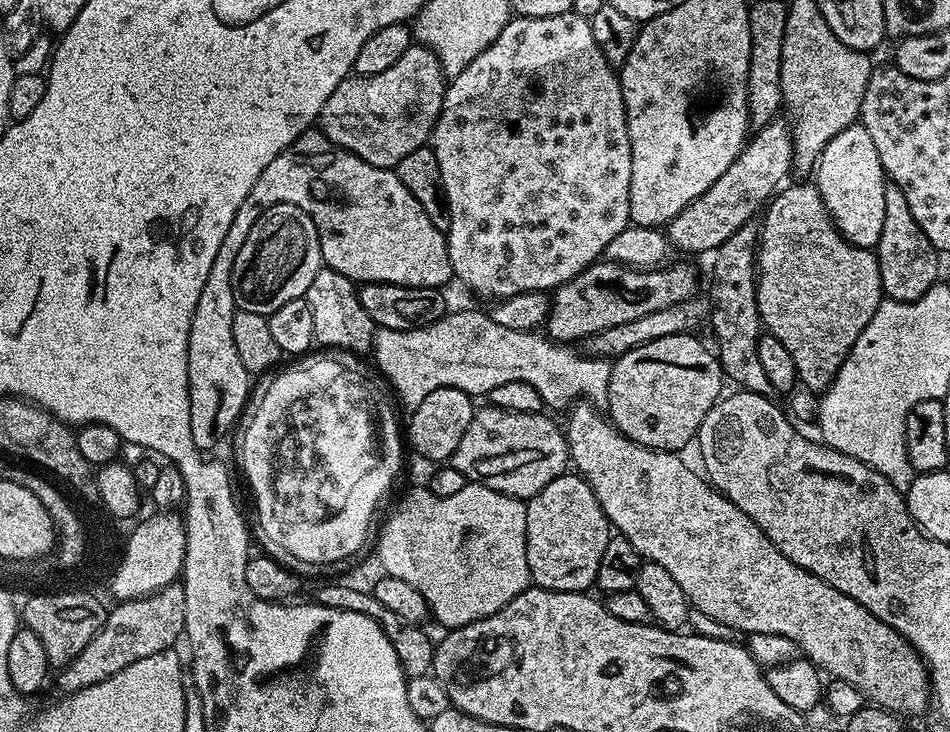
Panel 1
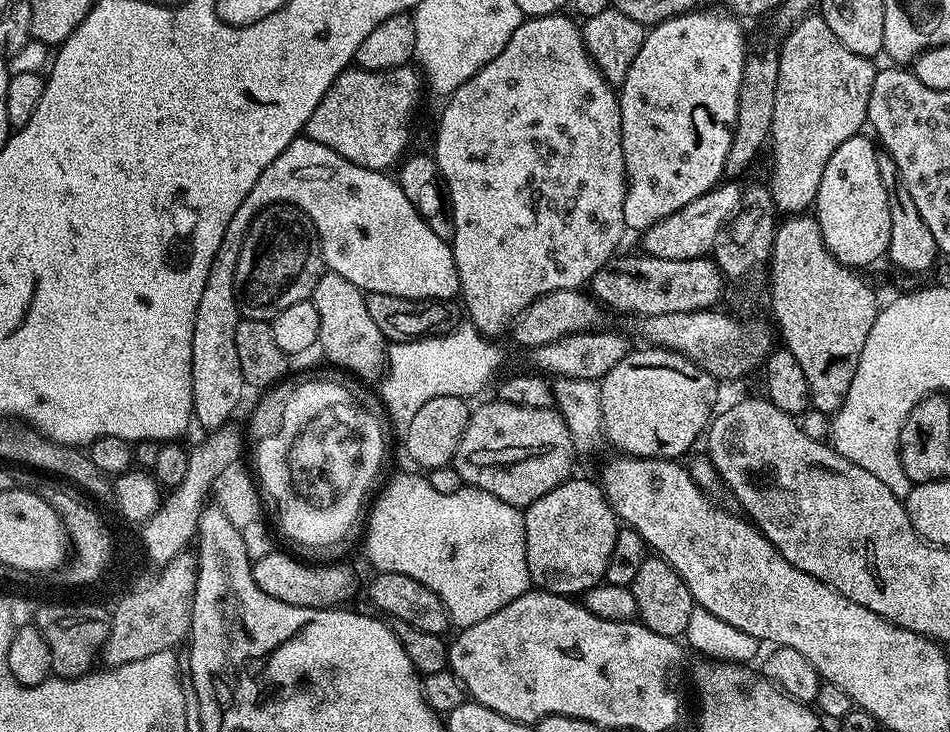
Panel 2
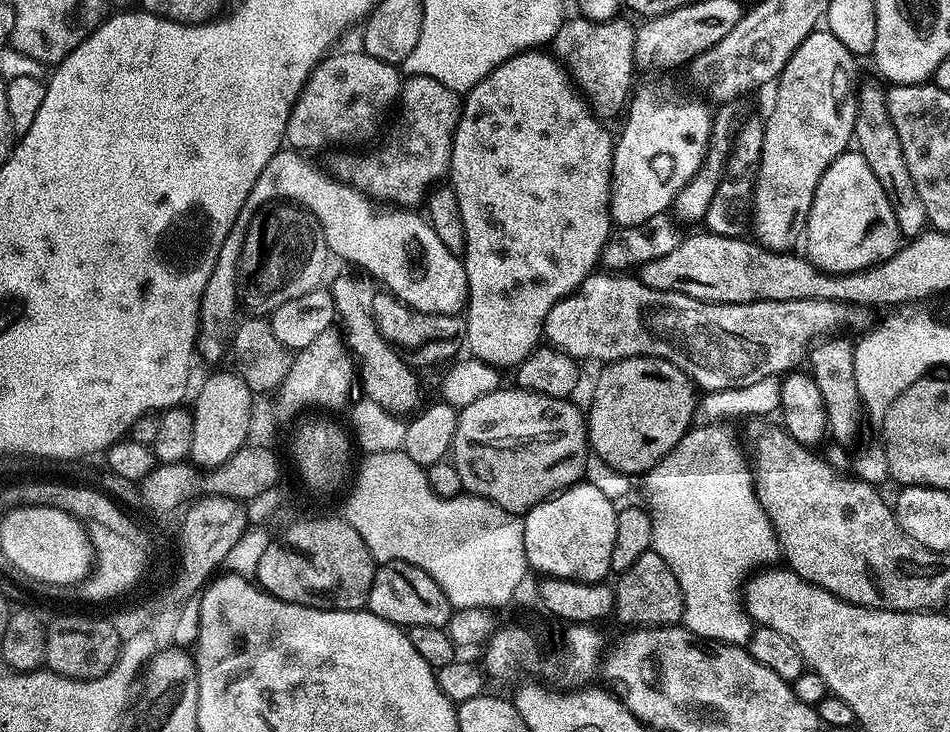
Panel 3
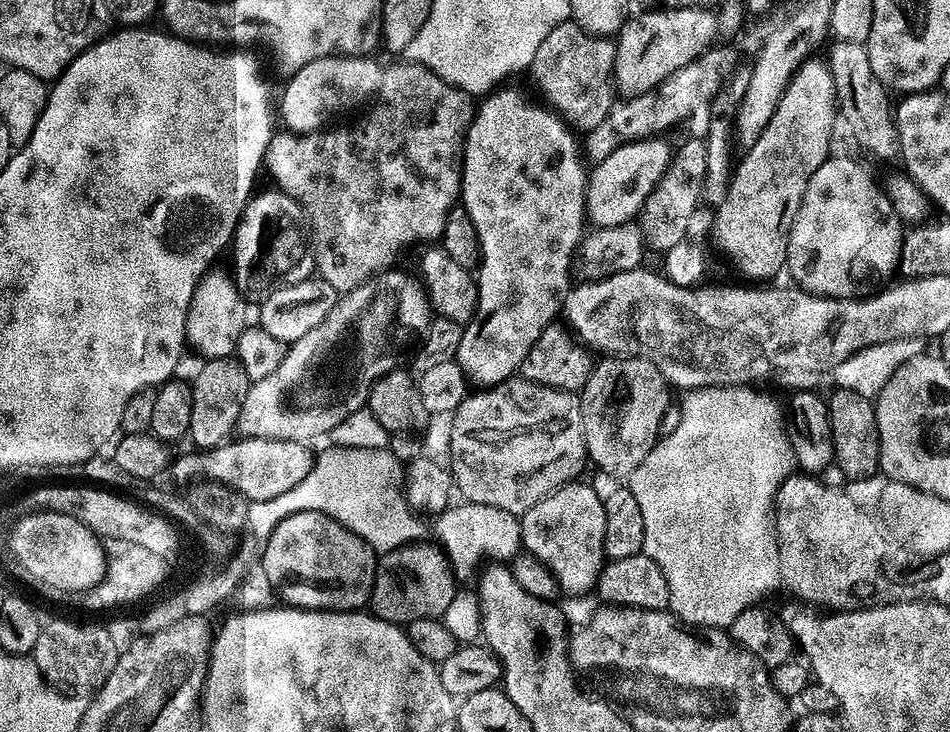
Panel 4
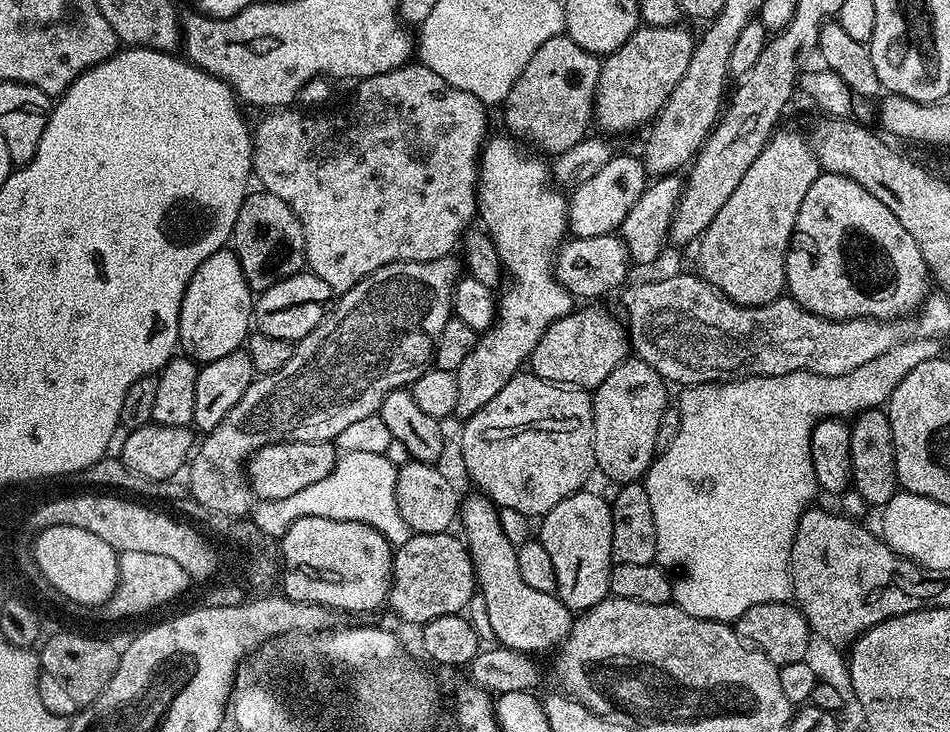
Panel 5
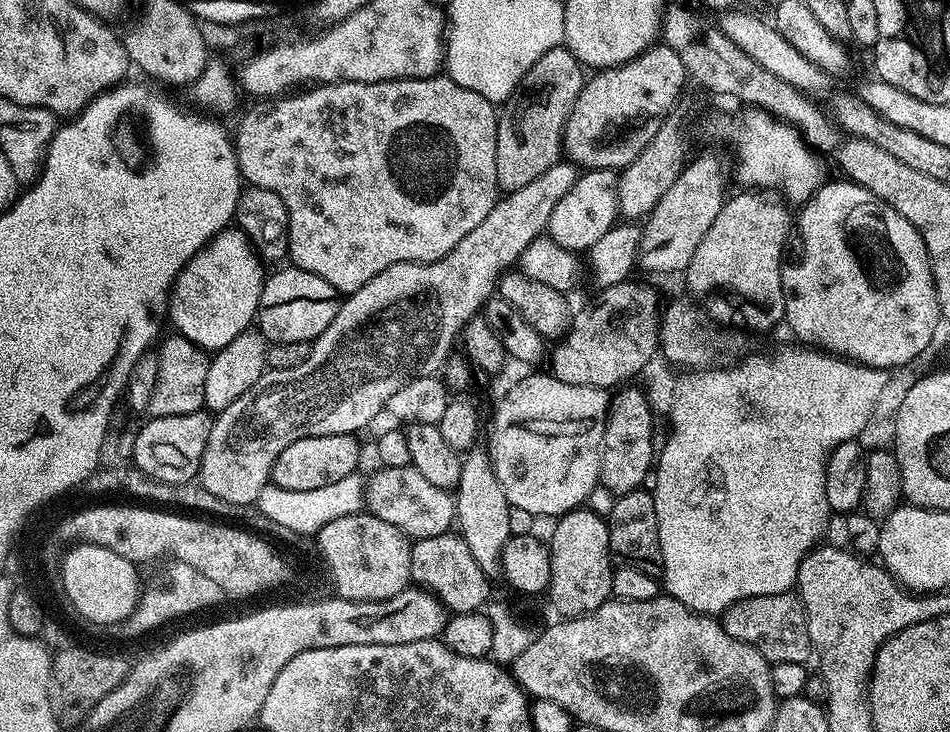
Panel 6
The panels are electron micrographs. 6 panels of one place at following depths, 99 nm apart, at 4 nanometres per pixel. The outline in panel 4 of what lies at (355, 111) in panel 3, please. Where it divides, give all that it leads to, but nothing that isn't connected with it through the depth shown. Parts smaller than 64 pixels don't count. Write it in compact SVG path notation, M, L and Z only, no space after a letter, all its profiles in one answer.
M343 54L319 56L314 62L306 62L306 66L295 69L289 75L292 77L284 93L278 96L278 116L283 127L297 136L307 136L331 125L335 116L344 116L362 107L371 96L373 99L384 82L384 68L368 59L372 58Z

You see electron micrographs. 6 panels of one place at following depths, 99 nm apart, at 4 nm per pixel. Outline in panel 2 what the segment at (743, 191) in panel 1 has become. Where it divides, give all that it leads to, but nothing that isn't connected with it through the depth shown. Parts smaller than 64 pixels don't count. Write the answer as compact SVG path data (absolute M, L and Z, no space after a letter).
M724 182L711 188L706 194L694 198L694 202L686 202L686 206L674 210L674 214L644 229L643 251L663 260L693 260L699 256L707 257L713 251L716 240L721 239L730 219L737 215L741 207L741 197L741 185L736 182Z

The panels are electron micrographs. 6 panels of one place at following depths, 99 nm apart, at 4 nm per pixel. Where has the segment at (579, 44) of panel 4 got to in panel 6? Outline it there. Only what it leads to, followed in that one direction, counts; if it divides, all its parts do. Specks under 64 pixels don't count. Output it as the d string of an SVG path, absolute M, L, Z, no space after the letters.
M567 46L546 50L546 54L542 54L534 66L530 66L510 98L504 101L496 117L496 183L505 193L522 190L522 186L534 182L538 174L546 174L550 166L561 163L566 122L574 110L574 102L578 102L578 94L585 79L584 65L578 62L578 58L574 58Z

